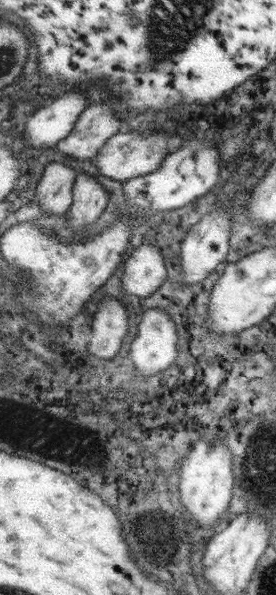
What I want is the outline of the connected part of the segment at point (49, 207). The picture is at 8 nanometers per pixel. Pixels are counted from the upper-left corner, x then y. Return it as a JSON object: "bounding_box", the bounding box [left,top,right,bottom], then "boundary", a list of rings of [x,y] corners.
{"bounding_box":[33,162,75,216],"boundary":[[[61,162],[47,164],[43,172],[43,182],[39,184],[39,192],[33,196],[47,214],[63,216],[75,201],[75,168]]]}

